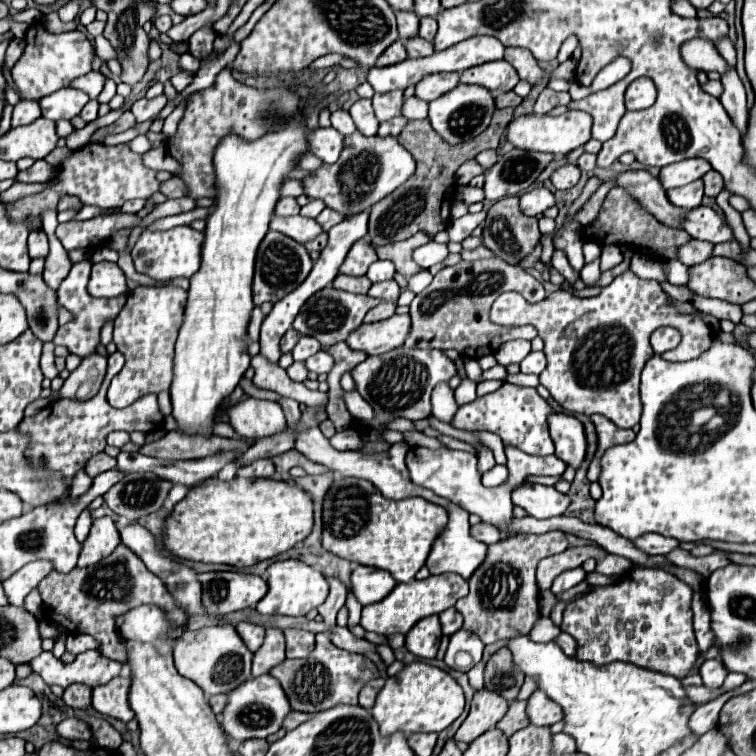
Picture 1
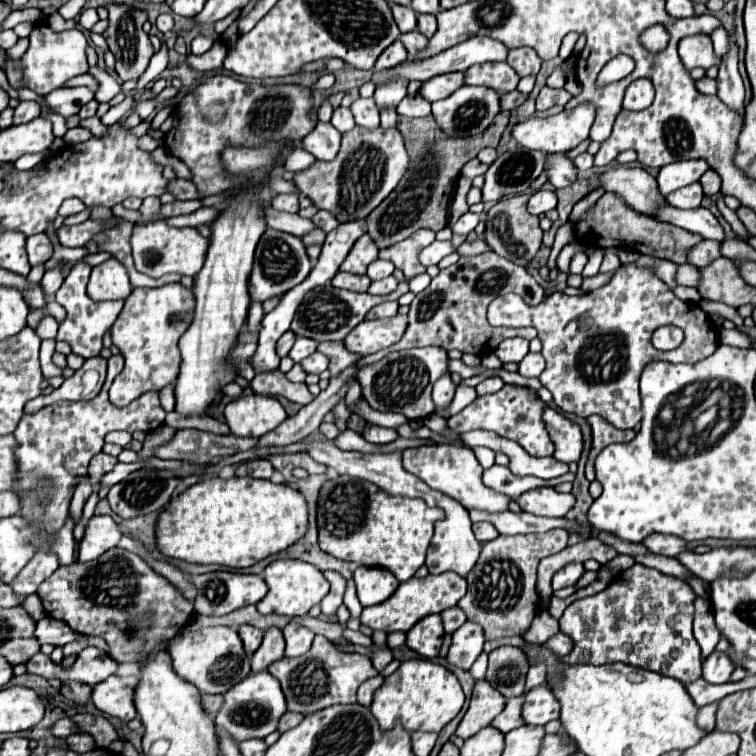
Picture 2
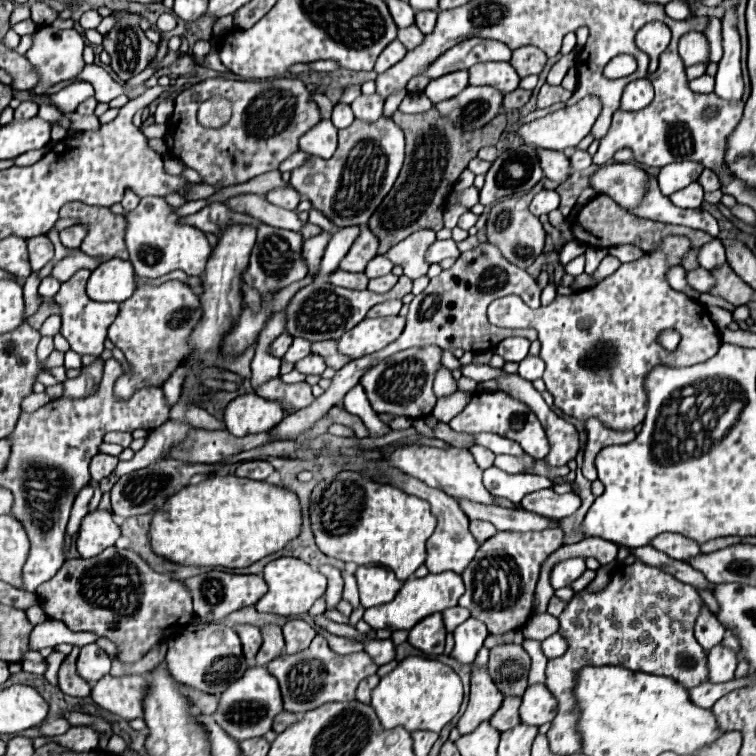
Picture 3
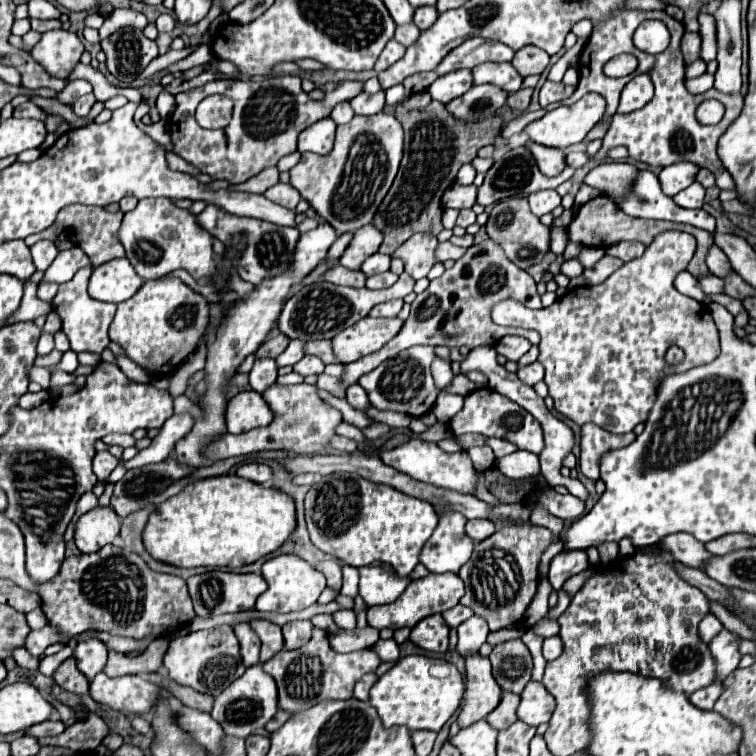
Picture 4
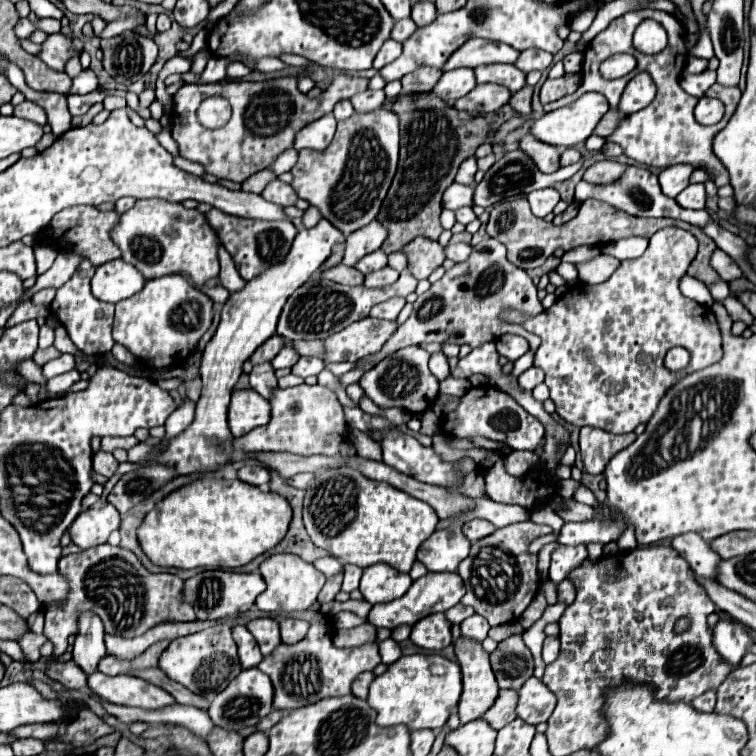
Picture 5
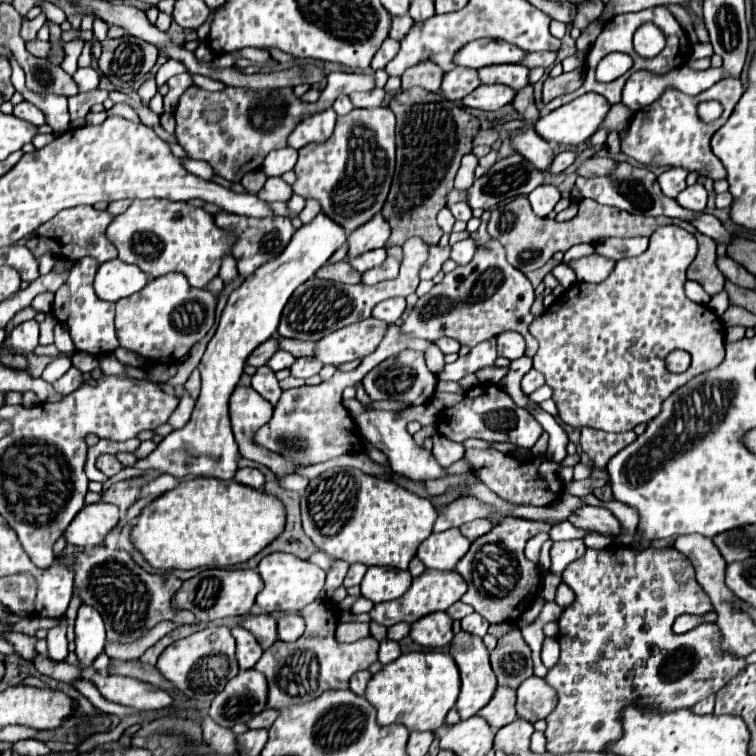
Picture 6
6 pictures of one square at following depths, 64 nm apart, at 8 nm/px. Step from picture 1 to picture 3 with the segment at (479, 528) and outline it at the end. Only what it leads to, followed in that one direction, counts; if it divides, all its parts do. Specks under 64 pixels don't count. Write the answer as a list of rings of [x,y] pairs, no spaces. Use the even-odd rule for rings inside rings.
[[[472,520],[470,522],[470,532],[474,534],[474,538],[478,540],[478,542],[484,542],[484,540],[488,540],[488,538],[492,538],[492,536],[496,536],[496,528],[494,528],[494,524],[488,524],[488,522],[480,522],[480,520]]]

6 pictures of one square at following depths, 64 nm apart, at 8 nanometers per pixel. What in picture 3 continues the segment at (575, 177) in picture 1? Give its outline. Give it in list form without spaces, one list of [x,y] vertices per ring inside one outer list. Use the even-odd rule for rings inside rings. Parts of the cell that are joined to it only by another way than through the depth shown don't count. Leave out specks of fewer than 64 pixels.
[[[538,150],[538,156],[540,156],[540,166],[544,170],[544,176],[548,180],[564,184],[570,178],[570,160],[564,152]]]

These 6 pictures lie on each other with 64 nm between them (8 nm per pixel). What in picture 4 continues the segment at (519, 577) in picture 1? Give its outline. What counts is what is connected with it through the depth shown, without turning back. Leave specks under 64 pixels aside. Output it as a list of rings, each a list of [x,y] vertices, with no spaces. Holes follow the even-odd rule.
[[[506,526],[488,540],[476,544],[472,558],[458,572],[468,588],[460,598],[460,604],[484,618],[492,632],[518,624],[536,594],[540,556],[550,544],[554,544],[554,536],[542,526]]]

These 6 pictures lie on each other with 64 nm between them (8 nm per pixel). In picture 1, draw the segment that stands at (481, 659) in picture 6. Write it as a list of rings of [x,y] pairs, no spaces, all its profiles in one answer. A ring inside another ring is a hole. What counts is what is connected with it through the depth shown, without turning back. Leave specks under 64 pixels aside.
[[[482,688],[474,694],[470,714],[454,734],[454,740],[470,744],[472,740],[476,740],[476,736],[492,730],[506,716],[506,712],[508,700],[496,696],[496,692],[488,692],[486,688]]]

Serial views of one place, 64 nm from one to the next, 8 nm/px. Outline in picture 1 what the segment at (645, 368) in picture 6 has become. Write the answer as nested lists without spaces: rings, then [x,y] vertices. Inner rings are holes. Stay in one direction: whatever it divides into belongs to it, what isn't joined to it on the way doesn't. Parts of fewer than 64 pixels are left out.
[[[630,270],[614,278],[610,286],[592,298],[576,298],[566,290],[558,290],[542,302],[528,304],[518,292],[506,292],[496,298],[490,310],[492,322],[500,326],[538,326],[536,318],[548,318],[552,314],[568,316],[570,322],[560,334],[554,334],[554,340],[548,340],[550,336],[546,334],[544,354],[548,366],[540,374],[540,384],[550,390],[550,396],[562,408],[588,416],[602,414],[618,428],[632,428],[642,414],[638,382],[646,360],[654,356],[650,346],[654,330],[670,326],[682,334],[680,344],[662,354],[668,362],[686,362],[700,356],[710,348],[714,338],[712,328],[700,318],[680,316],[656,280],[640,280]]]

